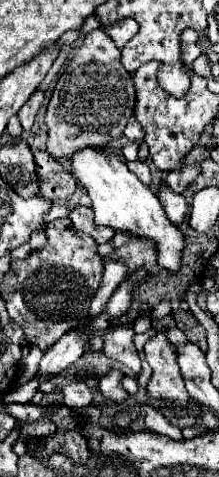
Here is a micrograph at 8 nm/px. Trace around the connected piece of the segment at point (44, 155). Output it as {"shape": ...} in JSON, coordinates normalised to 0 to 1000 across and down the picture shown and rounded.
{"shape":[[[160,317],[160,342],[178,371],[178,413],[260,421],[306,417],[342,400],[342,375],[215,317]]]}

